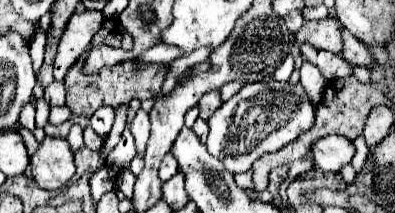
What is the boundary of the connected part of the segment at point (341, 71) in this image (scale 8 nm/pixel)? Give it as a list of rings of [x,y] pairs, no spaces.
[[[303,43],[303,45],[301,45],[301,55],[303,55],[309,63],[317,65],[319,71],[323,73],[323,77],[325,77],[327,81],[339,79],[339,77],[345,79],[345,77],[353,75],[353,65],[347,63],[341,55],[333,55],[333,53],[329,53],[329,51],[315,49],[315,47],[311,47],[309,43]]]

